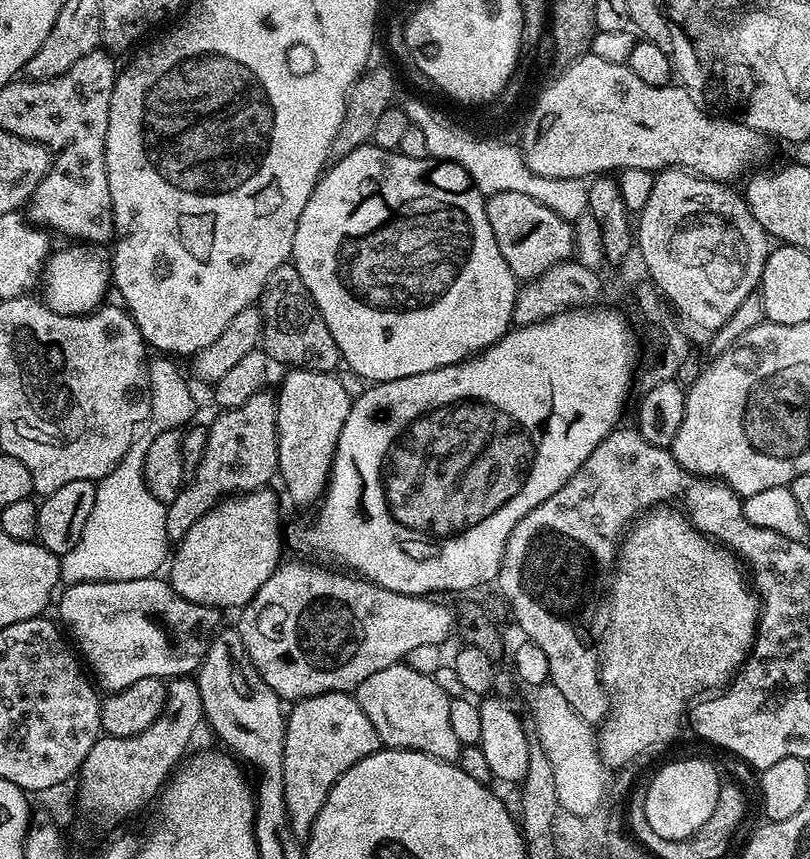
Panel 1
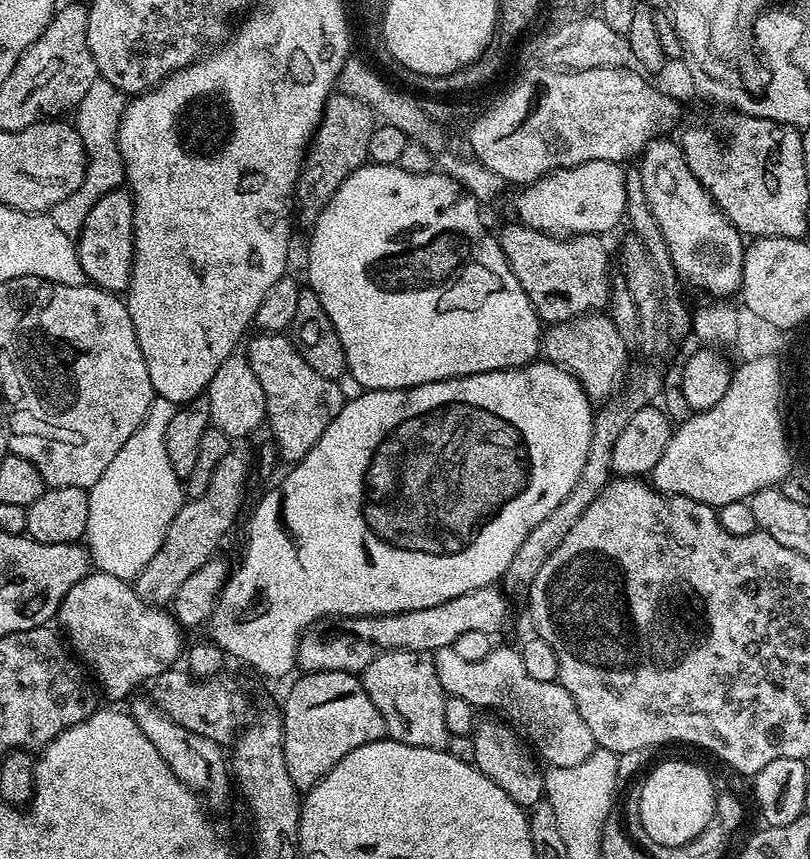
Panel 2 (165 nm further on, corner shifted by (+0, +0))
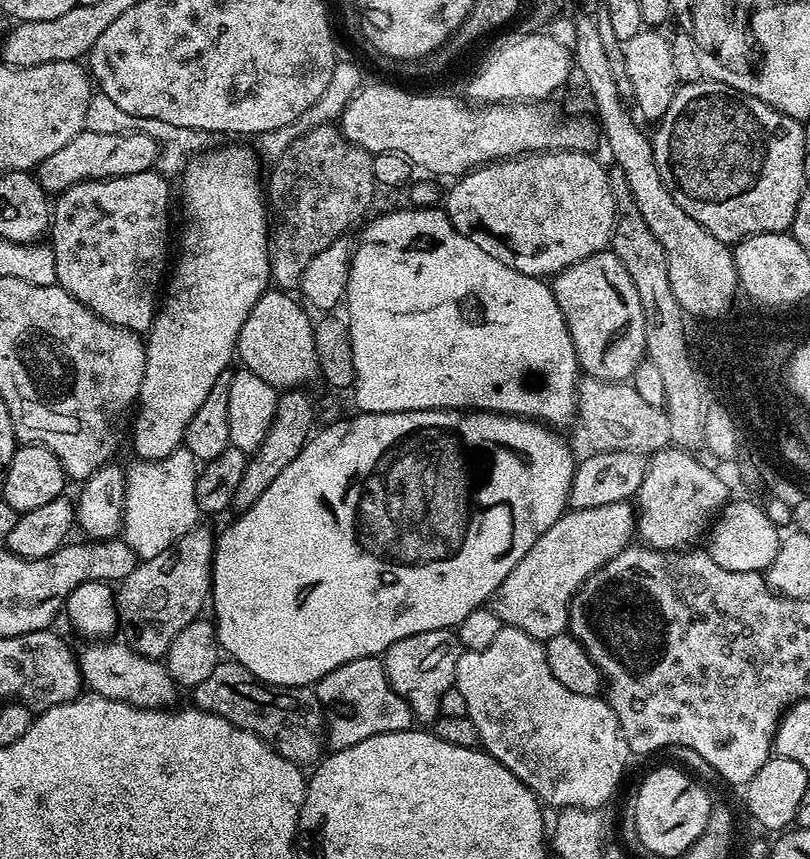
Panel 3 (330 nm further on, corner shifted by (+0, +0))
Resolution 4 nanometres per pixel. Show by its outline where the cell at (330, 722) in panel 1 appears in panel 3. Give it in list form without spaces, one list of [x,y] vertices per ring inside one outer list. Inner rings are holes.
[[[363,656],[330,670],[314,685],[315,699],[322,705],[326,725],[326,744],[332,752],[341,752],[371,736],[387,732],[407,732],[414,717],[408,703],[388,685],[379,659]]]

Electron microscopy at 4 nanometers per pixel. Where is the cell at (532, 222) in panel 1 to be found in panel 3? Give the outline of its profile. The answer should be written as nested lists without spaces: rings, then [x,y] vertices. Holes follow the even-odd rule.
[[[596,252],[576,264],[560,269],[551,277],[550,287],[558,306],[570,310],[566,319],[570,338],[576,347],[579,367],[597,380],[627,381],[636,369],[641,367],[643,360],[640,359],[645,359],[646,356],[646,319],[642,298],[638,298],[638,286],[634,286],[634,278],[630,278],[626,266],[617,258],[615,252]]]

